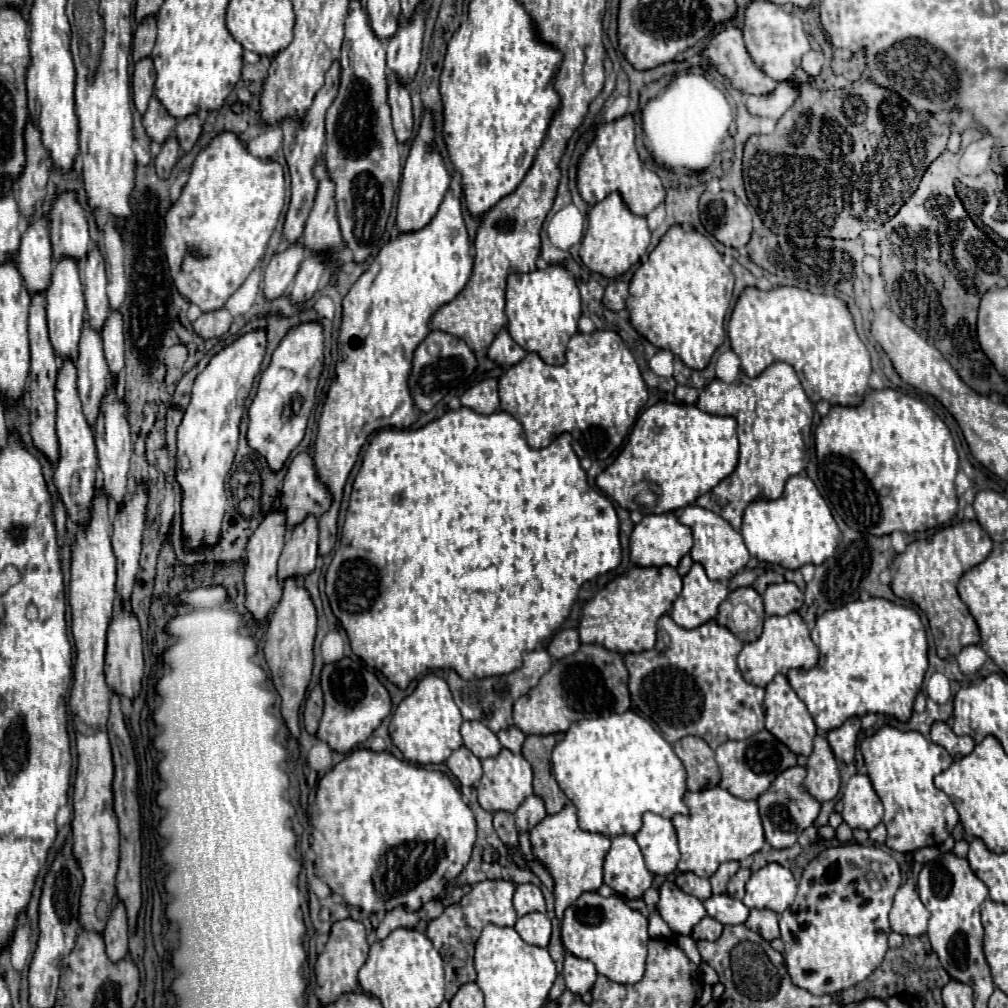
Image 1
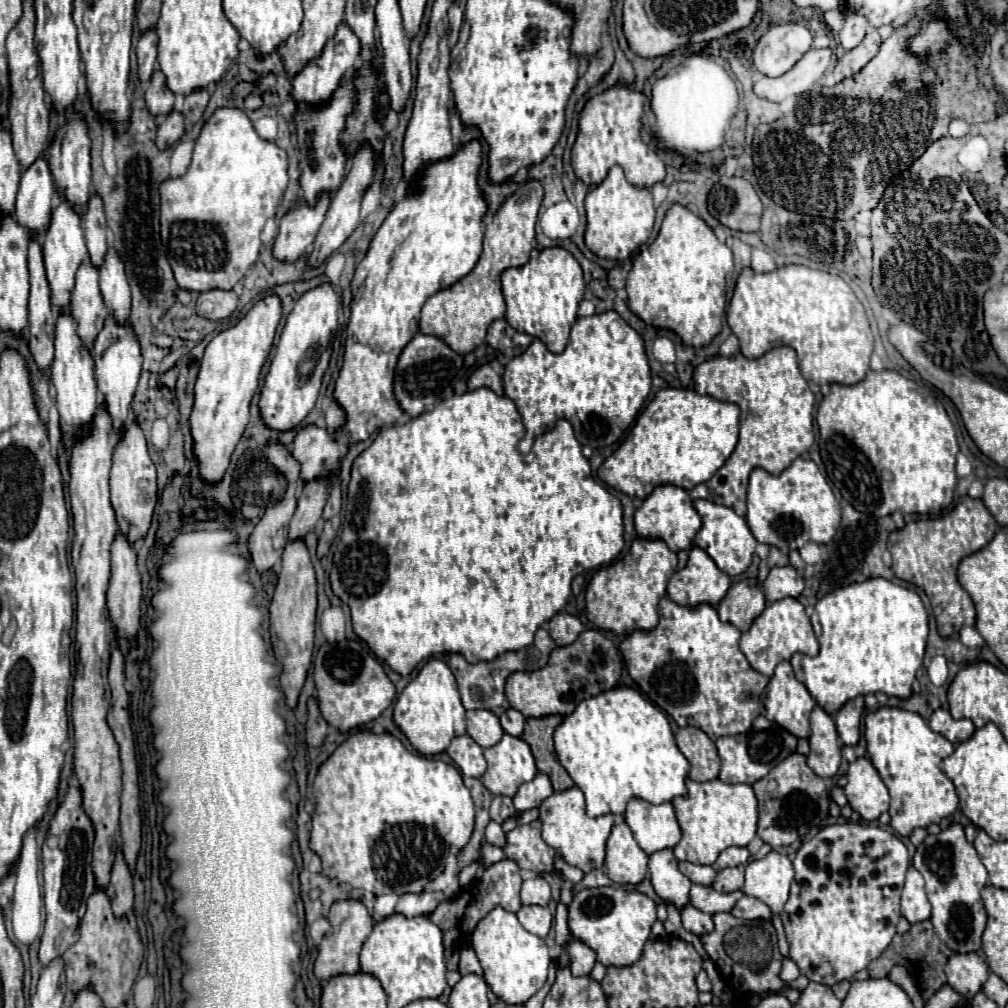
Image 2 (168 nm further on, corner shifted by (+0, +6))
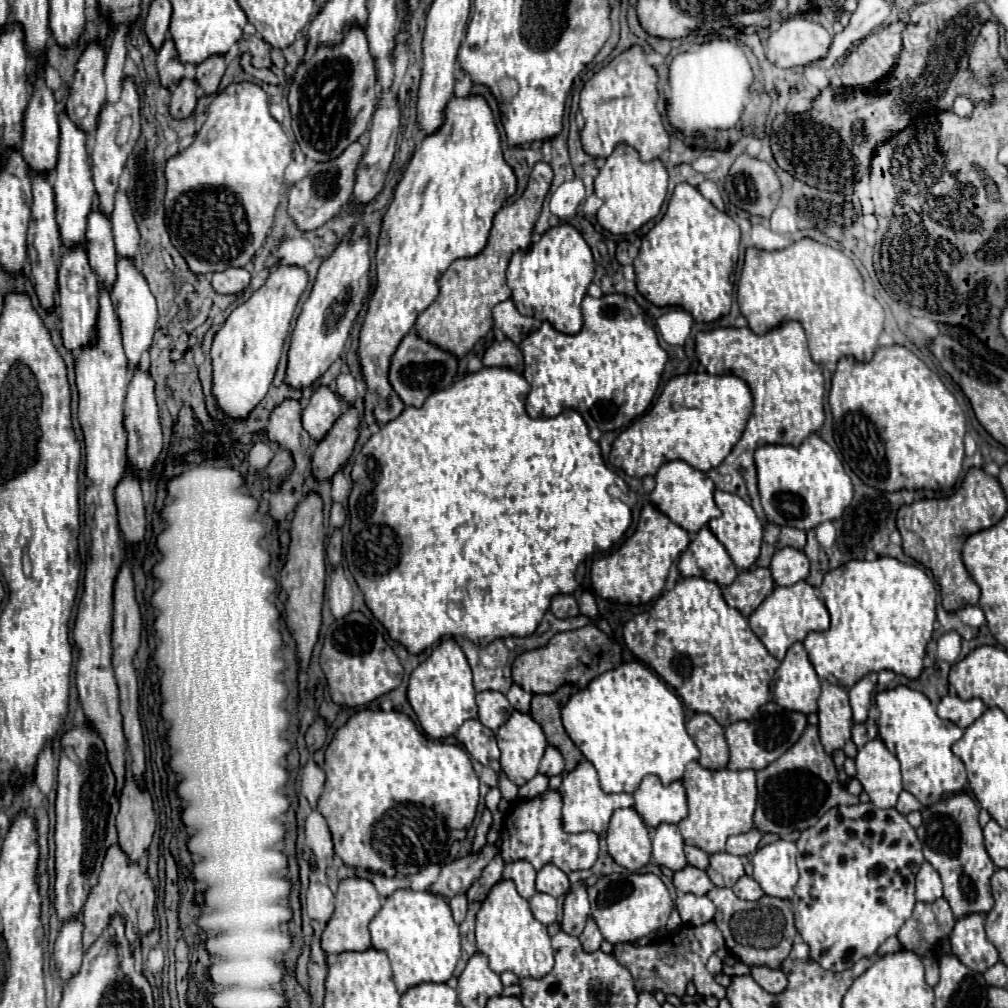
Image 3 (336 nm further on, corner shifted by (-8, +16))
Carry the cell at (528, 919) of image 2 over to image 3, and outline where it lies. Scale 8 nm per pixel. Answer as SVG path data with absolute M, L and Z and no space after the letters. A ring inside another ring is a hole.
M536 892L528 902L530 902L530 908L532 908L534 918L540 920L544 926L556 922L556 910L558 910L556 898L552 898L550 894Z

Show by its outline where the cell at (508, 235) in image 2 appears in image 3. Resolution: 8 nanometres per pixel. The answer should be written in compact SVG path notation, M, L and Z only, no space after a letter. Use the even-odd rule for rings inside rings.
M538 162L530 174L524 194L510 206L504 206L496 212L486 248L474 258L456 260L442 274L438 298L416 320L414 330L418 336L462 358L480 338L484 338L492 330L492 308L510 298L510 288L506 284L506 268L510 256L520 248L528 248L532 244L532 232L550 184L552 168L546 162Z

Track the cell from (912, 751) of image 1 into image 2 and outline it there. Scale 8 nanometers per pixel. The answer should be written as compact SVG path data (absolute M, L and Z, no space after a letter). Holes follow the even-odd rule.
M878 708L874 712L870 712L866 716L866 748L868 748L868 758L872 760L874 768L880 772L884 784L890 790L890 826L900 834L900 836L908 836L914 828L922 826L926 828L928 824L936 822L940 824L940 820L952 816L952 812L958 808L958 794L954 784L950 782L950 778L940 770L940 762L950 756L954 752L954 744L950 740L946 740L944 736L932 732L926 724L926 720L916 714L916 712L908 712L908 710L900 710L900 708Z

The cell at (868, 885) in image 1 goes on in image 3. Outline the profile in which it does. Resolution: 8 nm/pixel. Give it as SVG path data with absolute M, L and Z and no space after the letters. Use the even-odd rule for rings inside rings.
M856 804L832 808L818 820L816 826L806 828L796 842L800 880L792 896L792 910L796 930L810 946L810 956L832 972L852 968L860 958L870 958L900 926L910 918L914 908L914 876L924 862L922 844L918 844L916 830L906 822L906 816L894 808L880 810L874 804Z

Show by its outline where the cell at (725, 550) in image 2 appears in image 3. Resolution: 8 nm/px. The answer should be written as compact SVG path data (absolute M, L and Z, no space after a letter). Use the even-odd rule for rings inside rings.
M716 490L716 492L714 492L714 502L716 502L716 506L722 510L722 516L710 520L708 526L710 526L712 534L724 544L726 552L730 554L730 558L734 560L734 564L736 564L740 570L750 568L750 566L756 562L758 554L760 554L762 530L764 530L760 518L758 518L756 512L752 510L752 506L746 504L746 502L744 502L740 496L736 496L736 494Z

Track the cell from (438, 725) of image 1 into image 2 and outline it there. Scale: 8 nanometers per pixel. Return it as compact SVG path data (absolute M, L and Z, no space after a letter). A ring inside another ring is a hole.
M428 660L424 668L418 672L418 676L400 692L394 704L394 722L406 734L414 750L418 750L424 756L444 752L452 738L462 736L466 732L464 706L460 702L456 678L444 660Z

